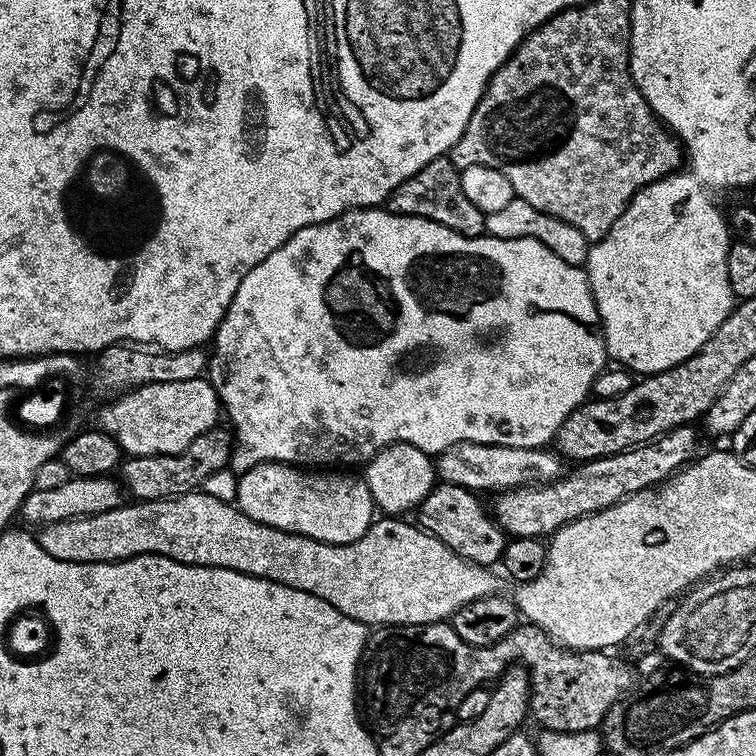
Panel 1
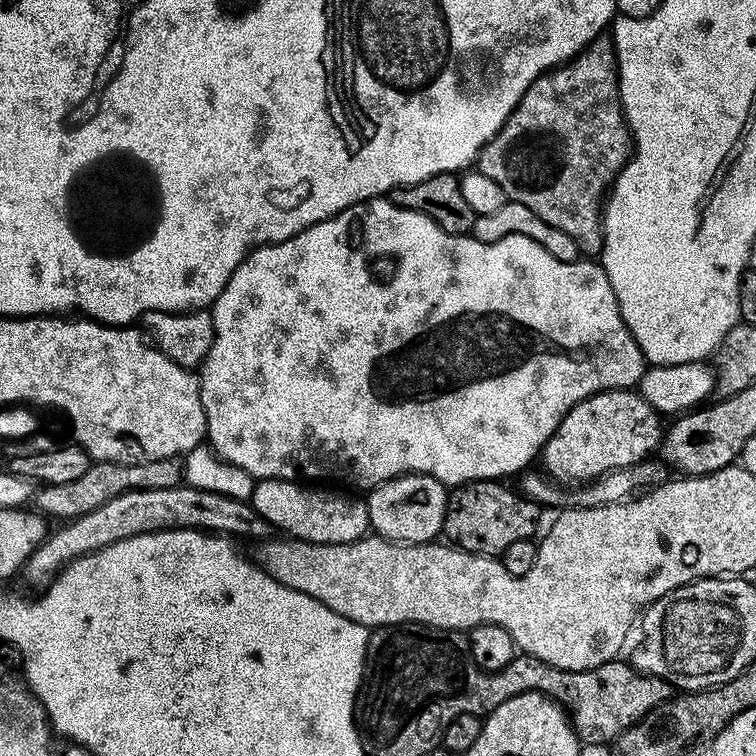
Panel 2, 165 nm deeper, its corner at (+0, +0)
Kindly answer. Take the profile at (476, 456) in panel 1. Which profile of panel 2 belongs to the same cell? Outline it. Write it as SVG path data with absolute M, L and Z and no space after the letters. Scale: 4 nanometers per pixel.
M649 458L641 460L639 464L631 464L630 466L622 466L613 472L607 472L605 476L600 476L597 480L587 481L583 486L577 487L575 490L565 490L563 487L557 486L547 475L541 474L539 471L532 472L528 470L519 477L519 491L529 496L531 500L535 500L541 506L547 504L557 504L557 509L563 510L569 506L575 506L580 510L594 510L603 504L619 504L629 498L635 497L637 494L643 493L645 489L651 490L660 484L667 484L670 479L670 469L663 460L659 458Z

